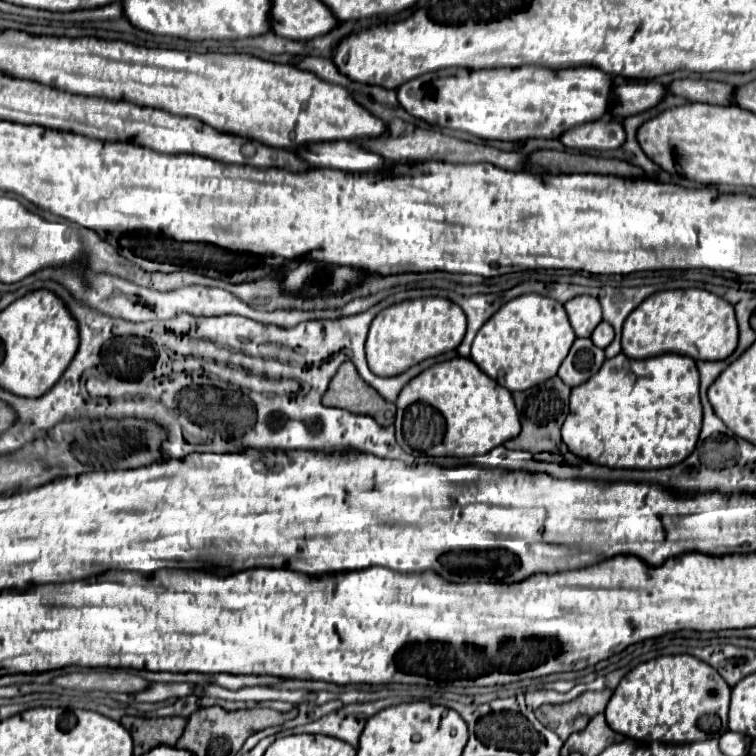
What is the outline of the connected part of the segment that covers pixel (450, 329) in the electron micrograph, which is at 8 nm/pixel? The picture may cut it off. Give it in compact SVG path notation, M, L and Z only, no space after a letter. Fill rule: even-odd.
M418 298L382 310L368 332L366 358L376 376L396 376L426 358L446 354L460 346L466 334L466 316L460 306L446 298Z

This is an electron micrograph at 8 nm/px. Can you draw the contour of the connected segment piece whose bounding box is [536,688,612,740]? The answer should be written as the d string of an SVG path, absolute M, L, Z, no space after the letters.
M604 688L600 692L584 692L580 698L566 704L548 704L536 710L536 718L550 730L554 730L562 740L566 740L572 732L580 732L588 720L600 712L604 712L612 690Z

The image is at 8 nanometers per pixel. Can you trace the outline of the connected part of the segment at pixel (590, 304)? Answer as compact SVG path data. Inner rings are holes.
M576 296L564 304L576 338L590 338L594 328L602 322L600 302L592 296Z

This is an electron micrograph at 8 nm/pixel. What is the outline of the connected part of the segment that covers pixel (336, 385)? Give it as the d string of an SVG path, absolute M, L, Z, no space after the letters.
M344 362L334 374L326 394L322 396L324 406L342 408L352 414L372 416L380 426L394 424L396 406L386 402L374 388L370 388L358 374L352 362Z

